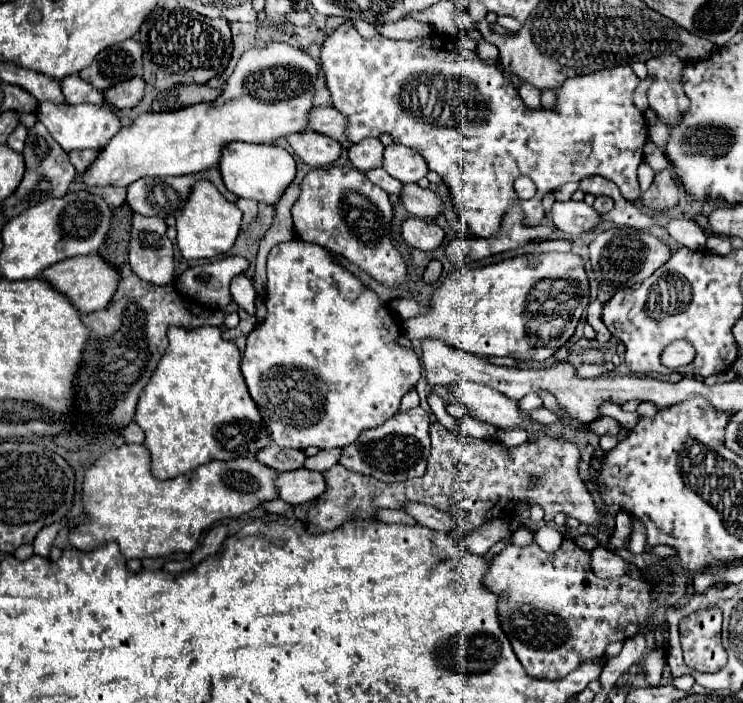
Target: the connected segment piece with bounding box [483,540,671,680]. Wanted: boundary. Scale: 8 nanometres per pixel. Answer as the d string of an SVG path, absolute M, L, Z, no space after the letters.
M565 540L559 550L543 552L537 544L527 548L507 546L499 552L489 570L483 576L483 586L499 596L497 614L503 632L509 636L513 652L527 670L527 674L537 678L555 680L573 672L587 658L601 658L609 642L633 638L643 632L643 624L651 612L657 610L659 602L671 594L671 586L661 586L659 598L651 604L651 584L645 580L633 580L631 576L621 576L615 580L599 580L589 568L589 552L577 548L571 540Z

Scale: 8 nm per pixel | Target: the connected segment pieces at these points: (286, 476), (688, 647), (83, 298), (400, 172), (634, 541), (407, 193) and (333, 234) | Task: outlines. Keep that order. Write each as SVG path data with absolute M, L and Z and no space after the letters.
M293 470L293 472L281 472L275 480L277 496L287 504L305 504L315 500L325 490L325 480L321 472L311 470Z
M707 608L685 616L679 624L681 646L687 666L699 672L717 672L727 662L721 646L721 610Z
M87 254L87 256L67 258L63 262L57 262L57 264L49 266L49 268L45 268L45 272L41 272L41 278L45 282L49 282L57 292L67 296L69 302L77 308L79 314L89 314L89 312L105 308L105 304L113 296L113 290L119 284L121 274L113 266L109 266L101 256Z
M399 144L385 146L383 168L401 182L417 182L429 172L427 162L415 150Z
M633 518L633 534L631 534L631 542L629 542L629 552L631 554L641 554L645 548L645 530L643 524Z
M403 184L399 198L411 216L435 218L437 214L441 214L441 200L429 188L421 188L417 184Z
M323 166L311 170L301 182L301 194L291 210L295 230L305 242L343 254L349 262L385 286L405 280L405 262L391 240L391 202L367 176L349 166Z

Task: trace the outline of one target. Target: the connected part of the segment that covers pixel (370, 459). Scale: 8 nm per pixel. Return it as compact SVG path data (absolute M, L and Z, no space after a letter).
M419 406L407 412L397 412L393 418L385 420L385 424L361 432L361 436L353 444L347 444L339 456L339 464L343 464L351 472L373 476L383 482L401 482L423 476L431 450L429 422L429 414Z

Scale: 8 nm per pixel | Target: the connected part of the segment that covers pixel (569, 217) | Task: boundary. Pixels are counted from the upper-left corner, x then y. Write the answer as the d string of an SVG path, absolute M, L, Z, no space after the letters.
M575 200L555 202L551 208L551 218L559 230L571 236L587 234L601 222L599 212L593 206Z

